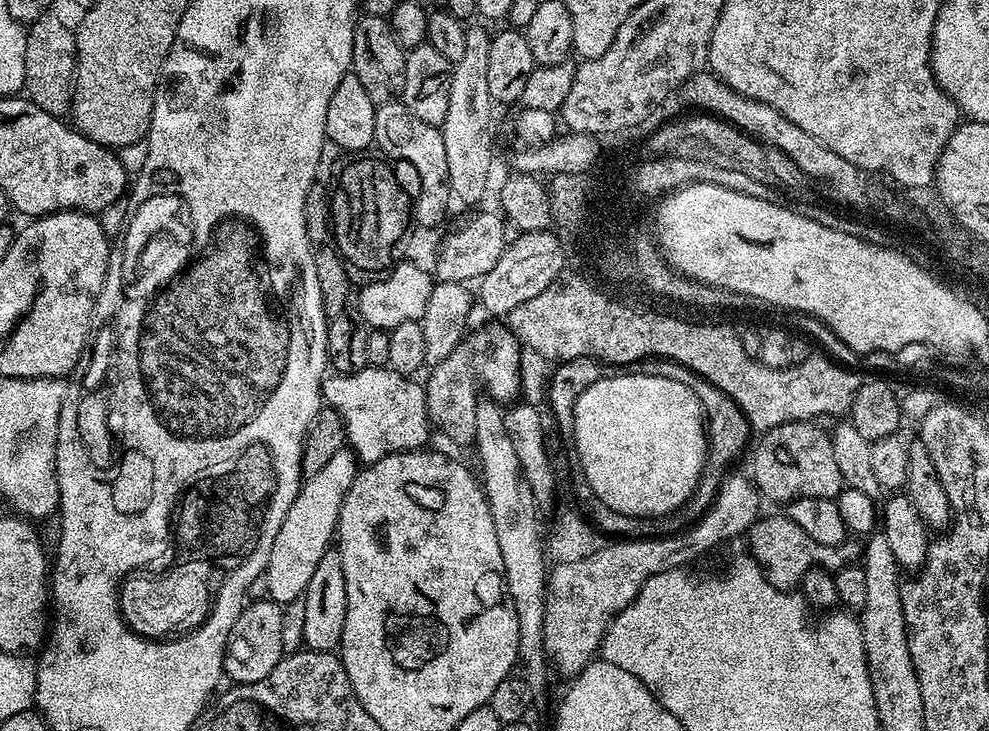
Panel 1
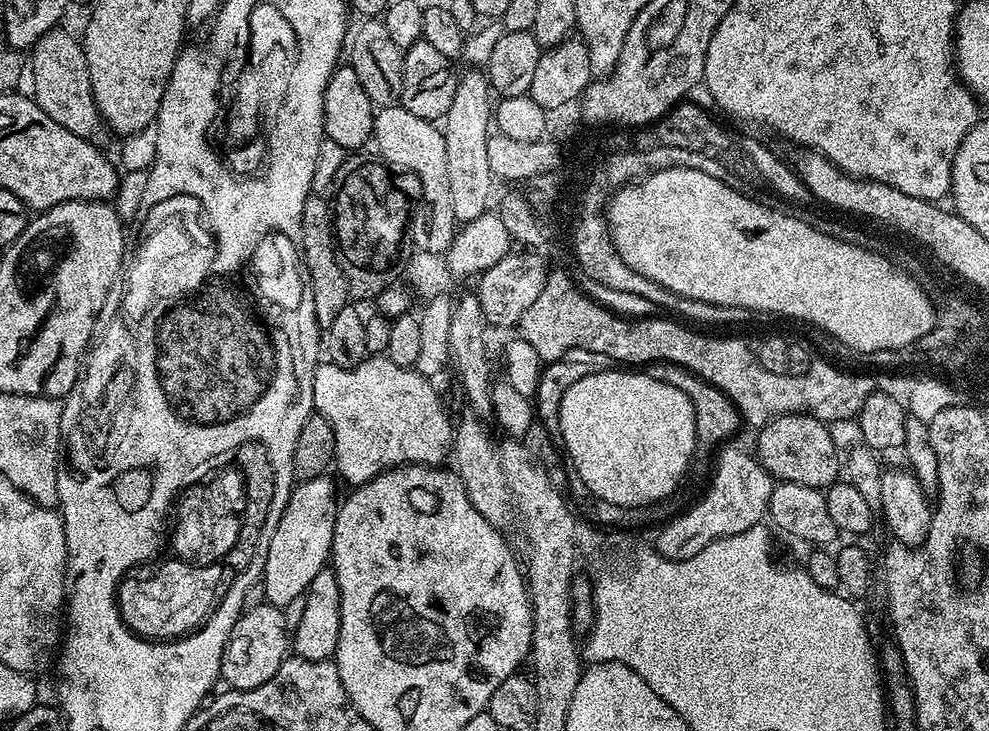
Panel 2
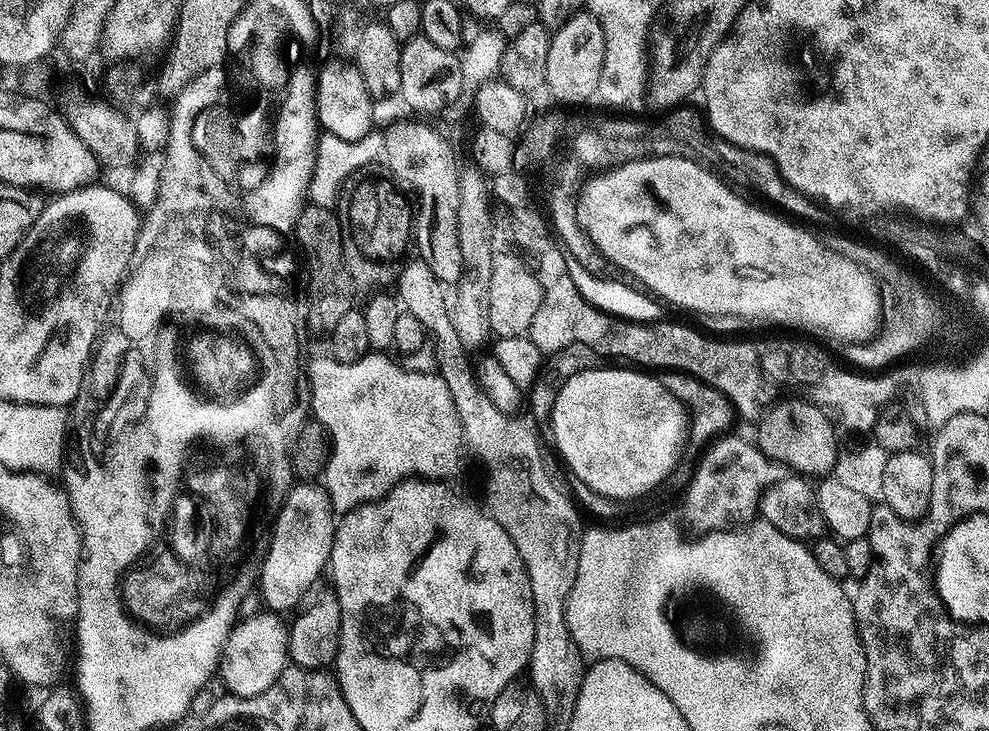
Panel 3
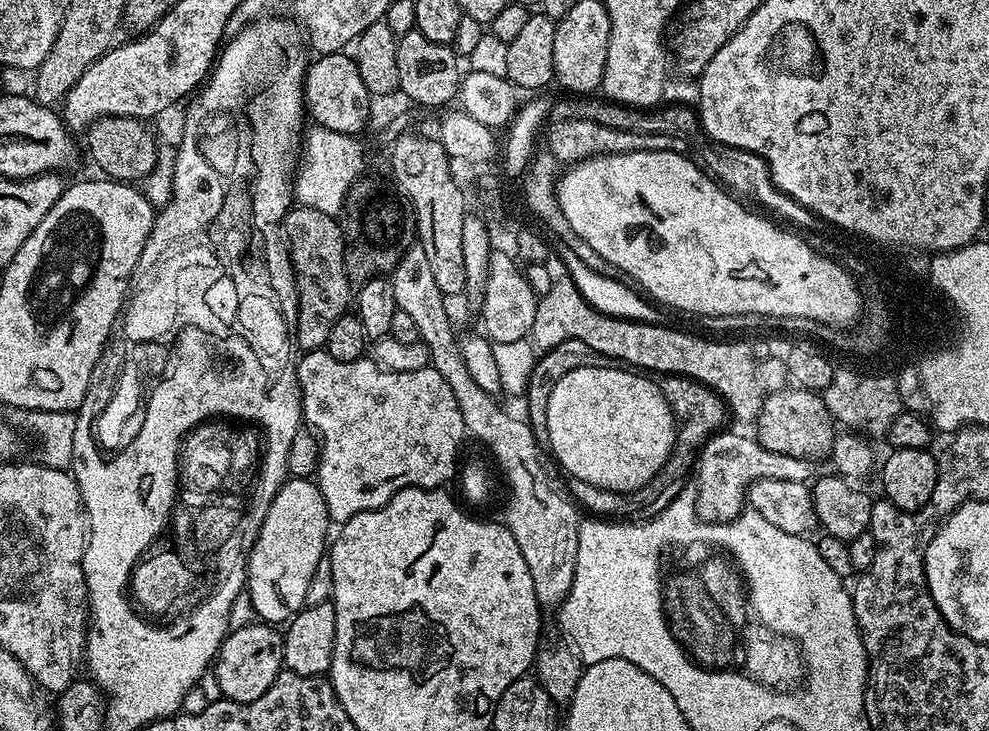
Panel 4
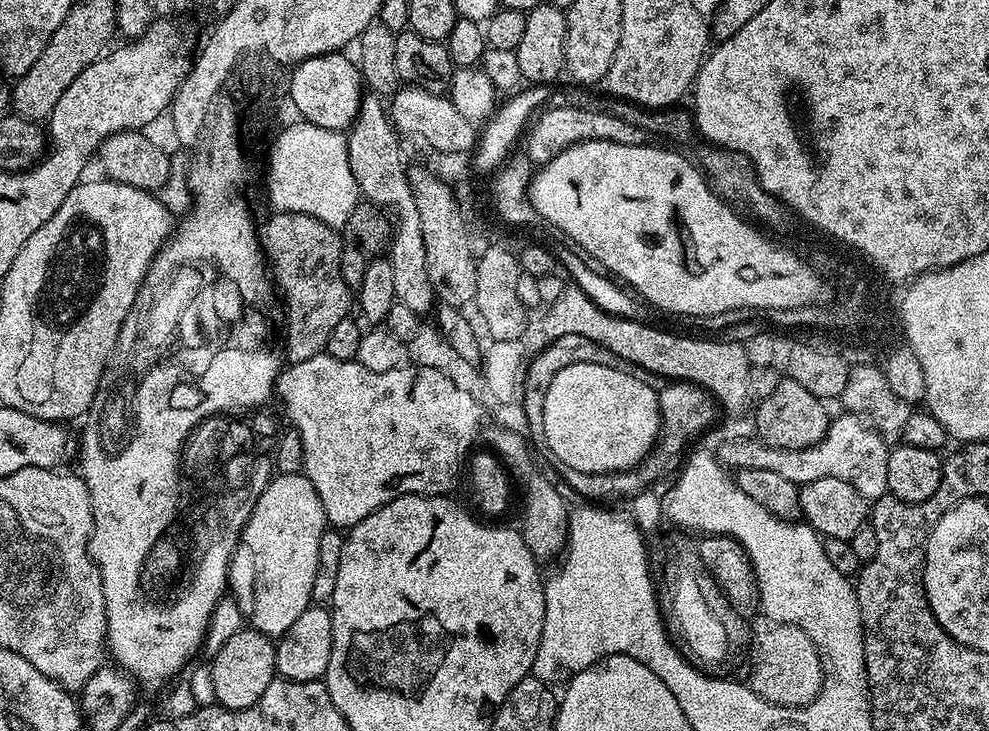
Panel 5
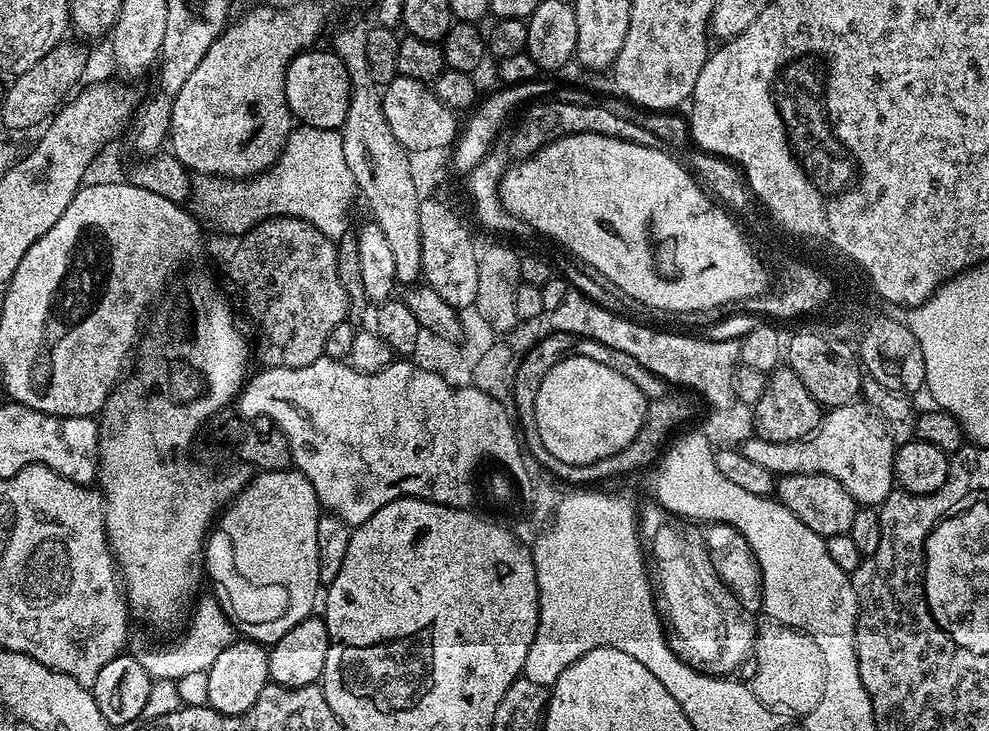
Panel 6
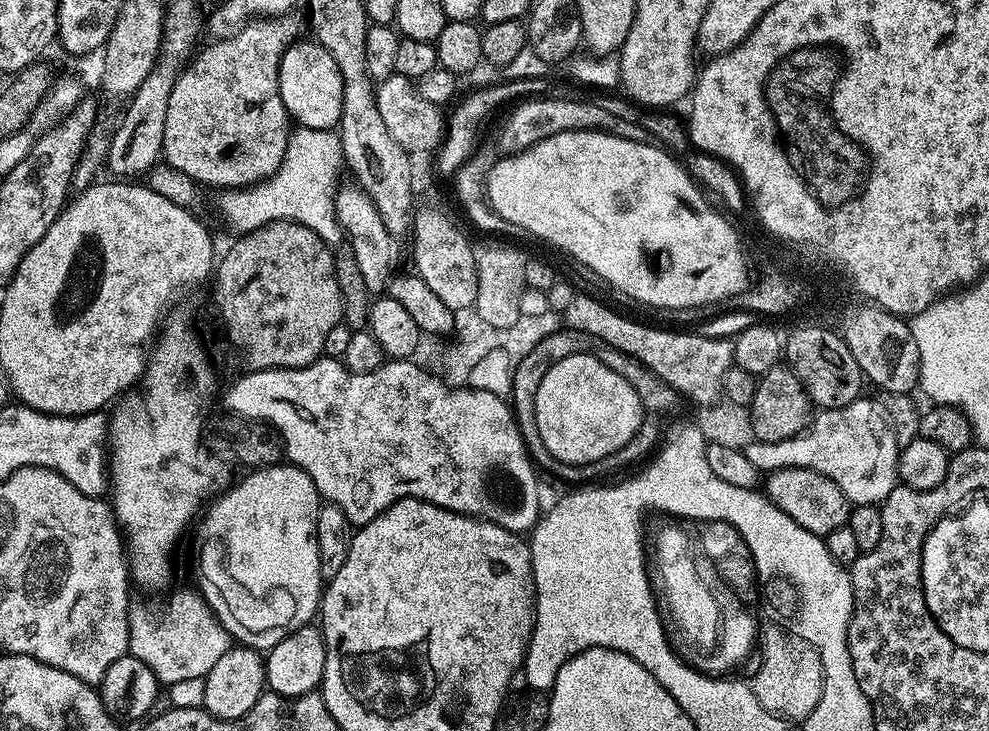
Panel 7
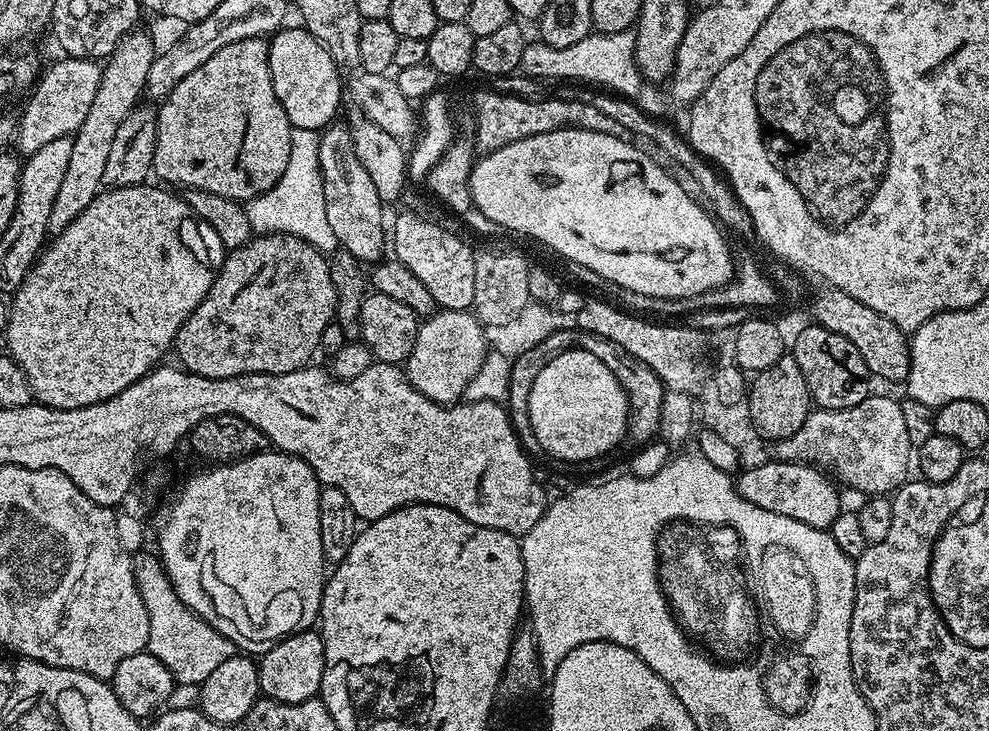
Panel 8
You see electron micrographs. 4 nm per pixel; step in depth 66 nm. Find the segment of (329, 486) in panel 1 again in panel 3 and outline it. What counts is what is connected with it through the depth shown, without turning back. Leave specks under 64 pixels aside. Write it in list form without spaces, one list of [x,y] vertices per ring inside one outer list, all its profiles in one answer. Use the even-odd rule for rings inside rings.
[[[296,482],[289,487],[284,505],[275,513],[274,519],[276,524],[274,520],[270,528],[268,550],[263,553],[258,568],[258,592],[271,611],[285,614],[295,609],[298,598],[317,583],[320,571],[329,567],[338,516],[332,510],[323,483]]]

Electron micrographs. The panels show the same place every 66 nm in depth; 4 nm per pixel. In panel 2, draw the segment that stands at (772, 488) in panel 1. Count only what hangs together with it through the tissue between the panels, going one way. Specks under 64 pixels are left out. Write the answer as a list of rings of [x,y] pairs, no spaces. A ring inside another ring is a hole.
[[[795,412],[789,416],[776,416],[769,424],[759,429],[756,440],[755,455],[766,471],[776,482],[798,482],[802,486],[827,490],[831,484],[837,483],[839,472],[842,472],[842,456],[836,453],[836,444],[828,433],[829,425],[819,420],[817,416],[810,416],[803,412]]]

